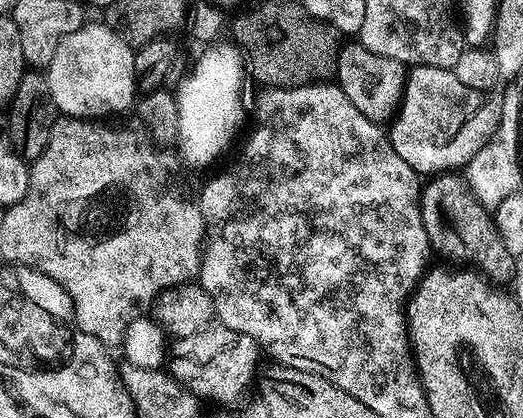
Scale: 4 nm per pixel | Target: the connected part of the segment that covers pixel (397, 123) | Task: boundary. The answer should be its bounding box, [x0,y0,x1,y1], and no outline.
[389,67,500,173]

